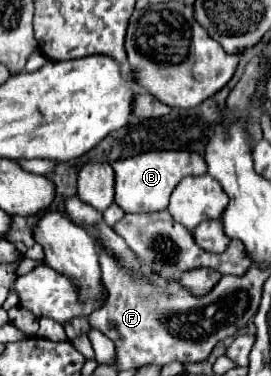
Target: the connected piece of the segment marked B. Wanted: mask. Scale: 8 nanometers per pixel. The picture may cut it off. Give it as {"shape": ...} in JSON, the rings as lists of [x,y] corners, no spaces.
{"shape":[[[147,151],[125,161],[117,161],[115,169],[115,203],[125,213],[151,213],[167,209],[167,201],[177,183],[189,175],[207,173],[207,163],[193,151]]]}

